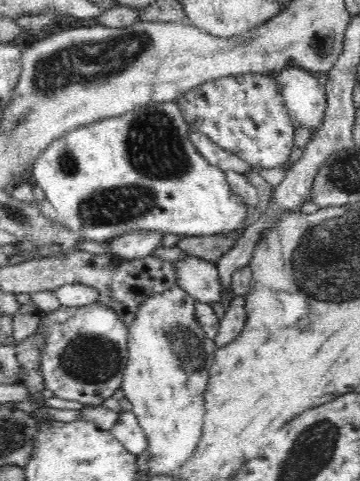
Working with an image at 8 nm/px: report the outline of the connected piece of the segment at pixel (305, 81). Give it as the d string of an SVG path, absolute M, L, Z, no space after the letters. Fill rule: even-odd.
M295 66L276 73L279 95L294 129L307 127L311 129L312 137L322 125L327 106L325 85L320 85L317 78L317 74Z

